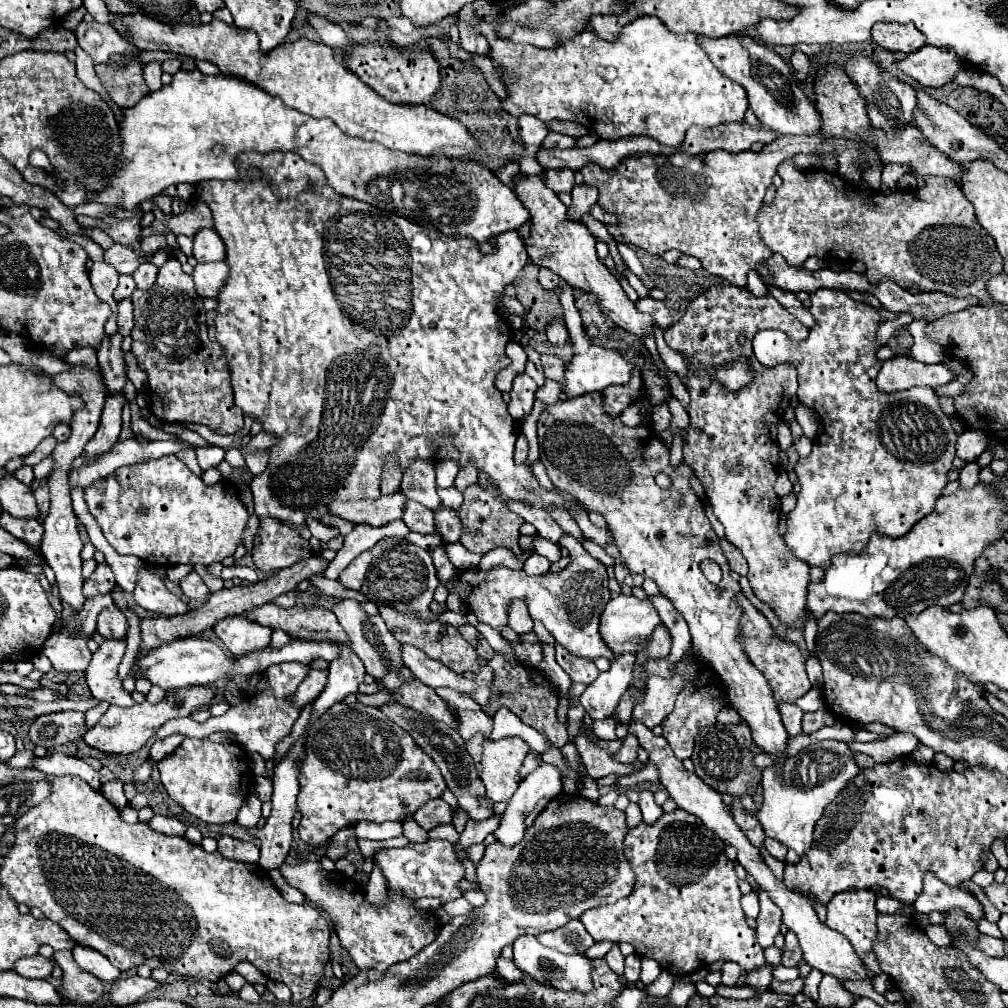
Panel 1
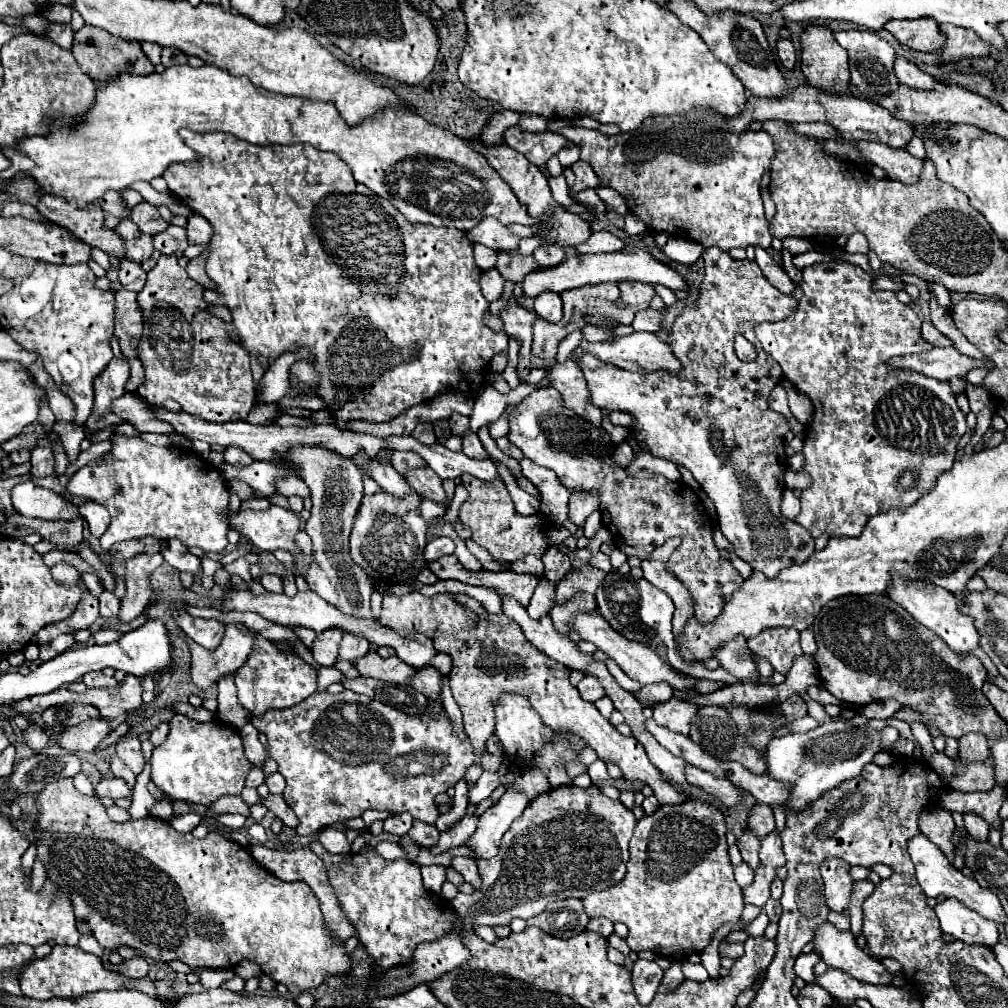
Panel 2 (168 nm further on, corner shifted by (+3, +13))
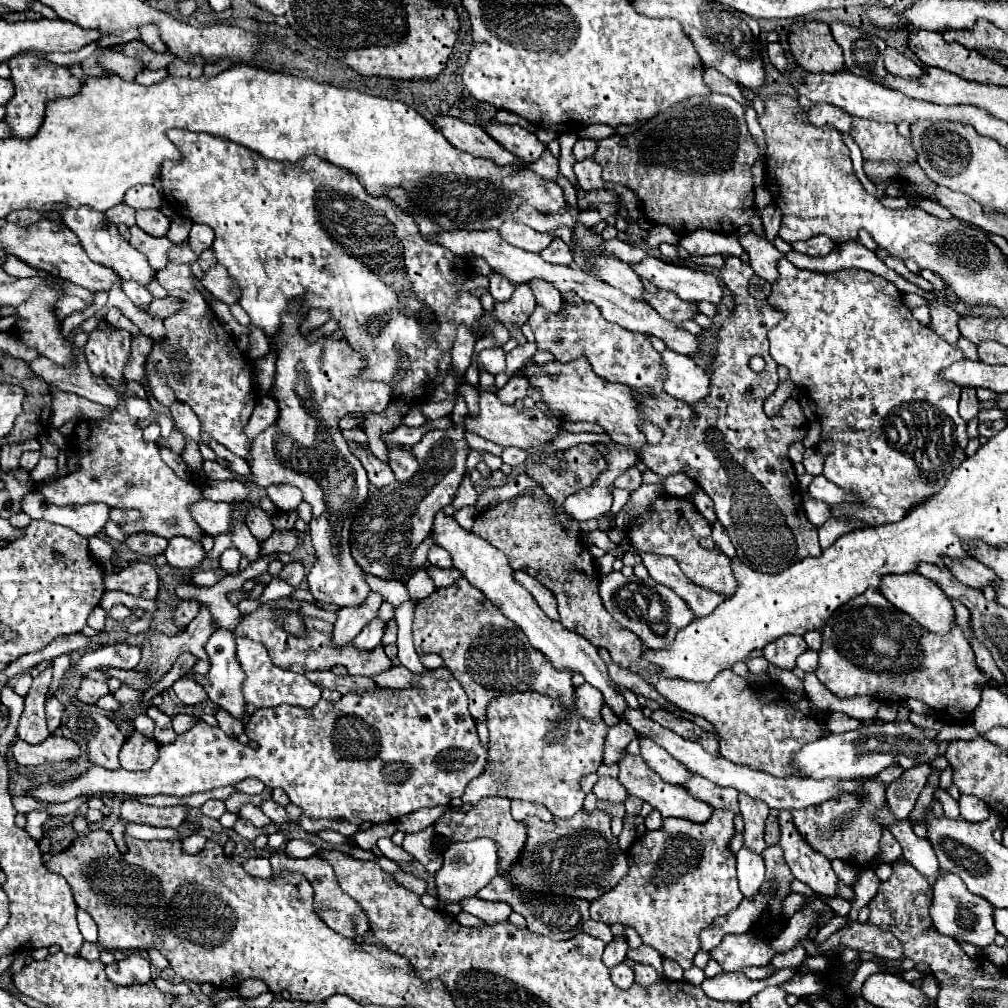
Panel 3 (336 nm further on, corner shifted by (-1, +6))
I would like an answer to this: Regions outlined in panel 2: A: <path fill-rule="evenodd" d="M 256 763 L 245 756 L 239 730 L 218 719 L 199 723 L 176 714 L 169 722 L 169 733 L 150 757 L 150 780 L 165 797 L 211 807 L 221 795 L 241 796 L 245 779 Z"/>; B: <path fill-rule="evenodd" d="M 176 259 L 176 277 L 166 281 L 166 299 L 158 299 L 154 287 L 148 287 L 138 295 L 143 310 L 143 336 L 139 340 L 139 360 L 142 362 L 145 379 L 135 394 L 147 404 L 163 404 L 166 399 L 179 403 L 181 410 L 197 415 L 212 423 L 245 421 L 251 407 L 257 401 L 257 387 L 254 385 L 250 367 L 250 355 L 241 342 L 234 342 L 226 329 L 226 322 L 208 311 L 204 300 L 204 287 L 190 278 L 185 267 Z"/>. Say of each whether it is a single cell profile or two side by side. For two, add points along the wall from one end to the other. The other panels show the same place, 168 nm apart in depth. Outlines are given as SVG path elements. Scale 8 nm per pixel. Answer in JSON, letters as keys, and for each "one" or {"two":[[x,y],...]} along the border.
{"A":"one","B":"one"}

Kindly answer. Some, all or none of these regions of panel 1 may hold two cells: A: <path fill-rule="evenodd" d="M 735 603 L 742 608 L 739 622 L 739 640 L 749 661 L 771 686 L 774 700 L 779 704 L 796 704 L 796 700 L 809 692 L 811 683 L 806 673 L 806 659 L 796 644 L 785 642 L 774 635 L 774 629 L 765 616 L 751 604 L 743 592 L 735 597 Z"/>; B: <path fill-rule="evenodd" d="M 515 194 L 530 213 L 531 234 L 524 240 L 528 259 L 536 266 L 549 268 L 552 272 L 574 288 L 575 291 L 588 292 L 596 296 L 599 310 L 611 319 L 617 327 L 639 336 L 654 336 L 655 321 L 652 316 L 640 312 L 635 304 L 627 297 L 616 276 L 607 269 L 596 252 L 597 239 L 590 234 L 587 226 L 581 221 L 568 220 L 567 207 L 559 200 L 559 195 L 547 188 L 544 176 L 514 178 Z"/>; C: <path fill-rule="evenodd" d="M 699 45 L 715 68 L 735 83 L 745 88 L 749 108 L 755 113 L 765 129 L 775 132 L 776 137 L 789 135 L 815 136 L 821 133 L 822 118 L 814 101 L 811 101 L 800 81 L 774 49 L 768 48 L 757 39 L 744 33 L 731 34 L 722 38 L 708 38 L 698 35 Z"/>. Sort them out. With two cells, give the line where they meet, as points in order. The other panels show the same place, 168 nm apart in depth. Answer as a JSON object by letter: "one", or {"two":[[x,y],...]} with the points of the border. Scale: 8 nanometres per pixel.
{"A":"one","B":"one","C":"one"}

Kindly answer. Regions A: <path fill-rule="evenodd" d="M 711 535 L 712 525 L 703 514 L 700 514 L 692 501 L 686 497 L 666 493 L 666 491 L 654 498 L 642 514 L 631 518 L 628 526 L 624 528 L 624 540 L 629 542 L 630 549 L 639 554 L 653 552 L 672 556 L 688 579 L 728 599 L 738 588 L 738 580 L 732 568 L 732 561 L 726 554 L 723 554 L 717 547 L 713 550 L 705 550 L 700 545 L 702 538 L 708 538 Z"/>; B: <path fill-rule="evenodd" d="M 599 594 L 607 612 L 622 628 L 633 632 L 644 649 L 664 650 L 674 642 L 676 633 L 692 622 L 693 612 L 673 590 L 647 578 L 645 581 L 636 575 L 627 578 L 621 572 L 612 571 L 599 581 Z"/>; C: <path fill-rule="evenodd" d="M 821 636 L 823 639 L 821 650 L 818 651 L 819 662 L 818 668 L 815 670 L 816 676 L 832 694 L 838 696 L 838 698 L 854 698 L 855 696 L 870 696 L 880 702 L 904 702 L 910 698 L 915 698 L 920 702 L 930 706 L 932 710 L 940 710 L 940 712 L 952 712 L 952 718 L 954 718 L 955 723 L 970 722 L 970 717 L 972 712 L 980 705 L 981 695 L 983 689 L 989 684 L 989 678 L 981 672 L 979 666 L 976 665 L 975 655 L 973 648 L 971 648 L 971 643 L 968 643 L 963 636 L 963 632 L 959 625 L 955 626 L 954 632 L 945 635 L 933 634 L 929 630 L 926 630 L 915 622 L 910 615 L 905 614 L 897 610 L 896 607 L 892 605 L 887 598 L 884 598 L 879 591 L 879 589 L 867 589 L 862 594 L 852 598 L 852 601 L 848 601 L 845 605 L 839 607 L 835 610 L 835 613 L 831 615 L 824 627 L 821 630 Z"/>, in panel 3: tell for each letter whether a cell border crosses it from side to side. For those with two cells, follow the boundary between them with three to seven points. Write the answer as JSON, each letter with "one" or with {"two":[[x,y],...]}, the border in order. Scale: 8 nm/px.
{"A":"one","B":"one","C":"one"}

